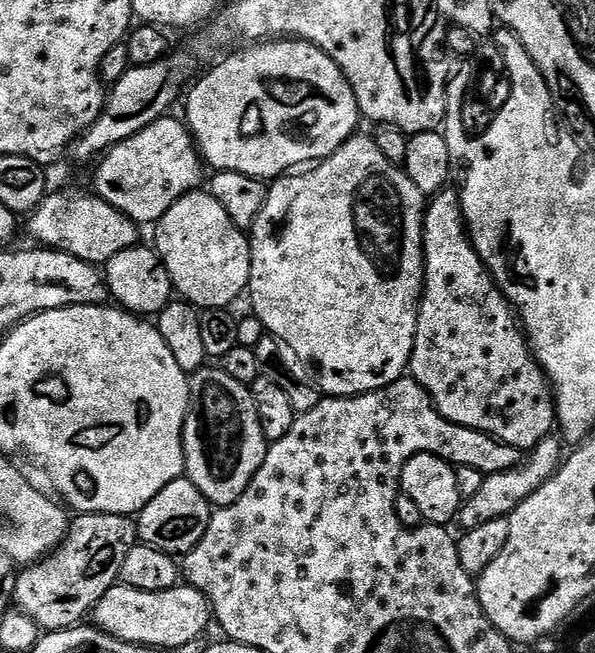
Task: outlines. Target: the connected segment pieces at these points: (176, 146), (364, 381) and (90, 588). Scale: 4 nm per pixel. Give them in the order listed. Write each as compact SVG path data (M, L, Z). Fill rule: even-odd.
M162 116L138 134L126 138L126 142L114 145L95 165L95 195L110 202L110 206L140 226L152 226L160 221L178 198L201 187L200 179L206 173L200 149L188 131L187 123L183 119L175 120L174 116Z
M354 135L337 152L319 161L311 170L285 174L271 181L266 202L250 229L252 261L246 296L247 299L252 299L251 311L263 322L265 333L282 338L282 342L289 344L305 365L312 367L313 364L316 367L316 372L320 375L320 388L324 391L321 393L325 397L361 396L390 386L409 371L420 313L420 298L424 291L425 207L425 193L420 192L414 182L410 182L401 165L392 164L390 158L386 158L386 154L378 150L371 135Z
M101 512L77 515L55 552L17 571L15 607L49 632L77 627L102 594L118 583L122 562L137 543L135 519Z

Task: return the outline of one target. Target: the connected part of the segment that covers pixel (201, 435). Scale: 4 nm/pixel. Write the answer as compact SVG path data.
M205 366L191 373L190 398L184 419L184 471L213 506L232 504L250 486L270 444L258 422L249 385L226 374L223 367Z

